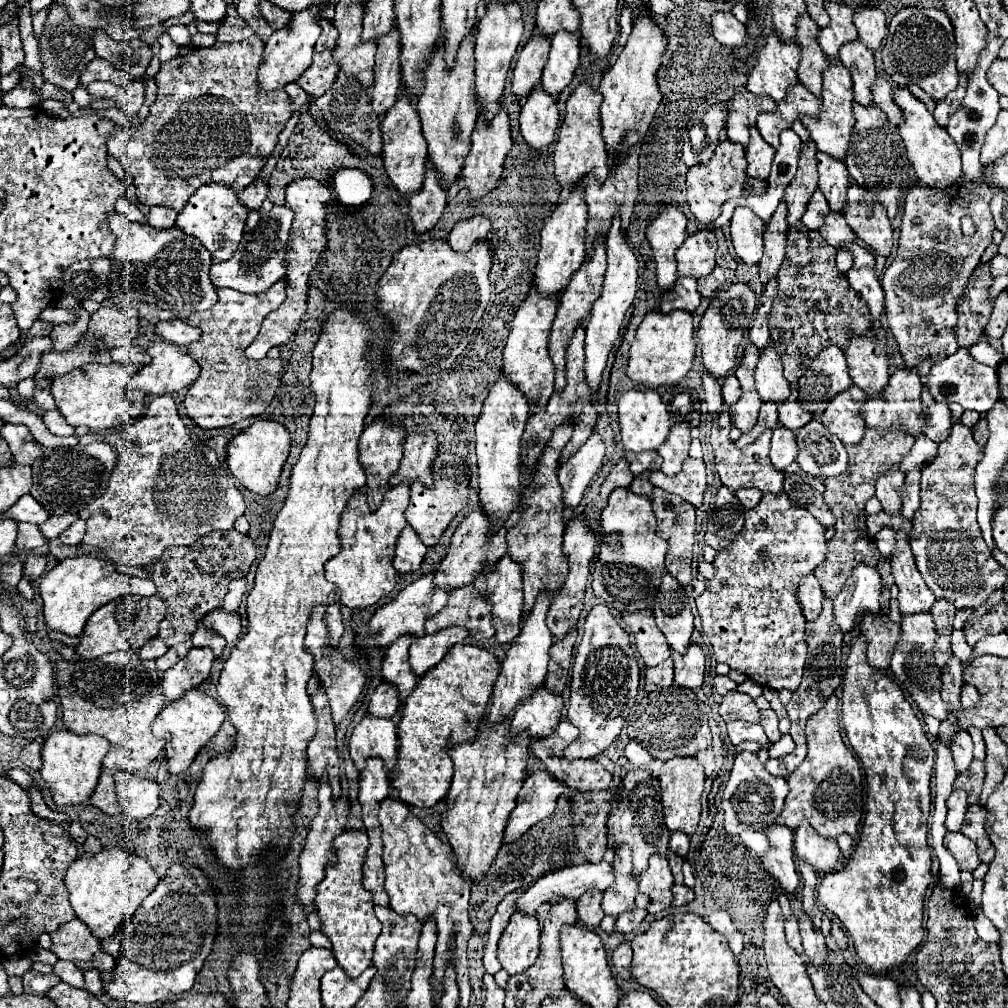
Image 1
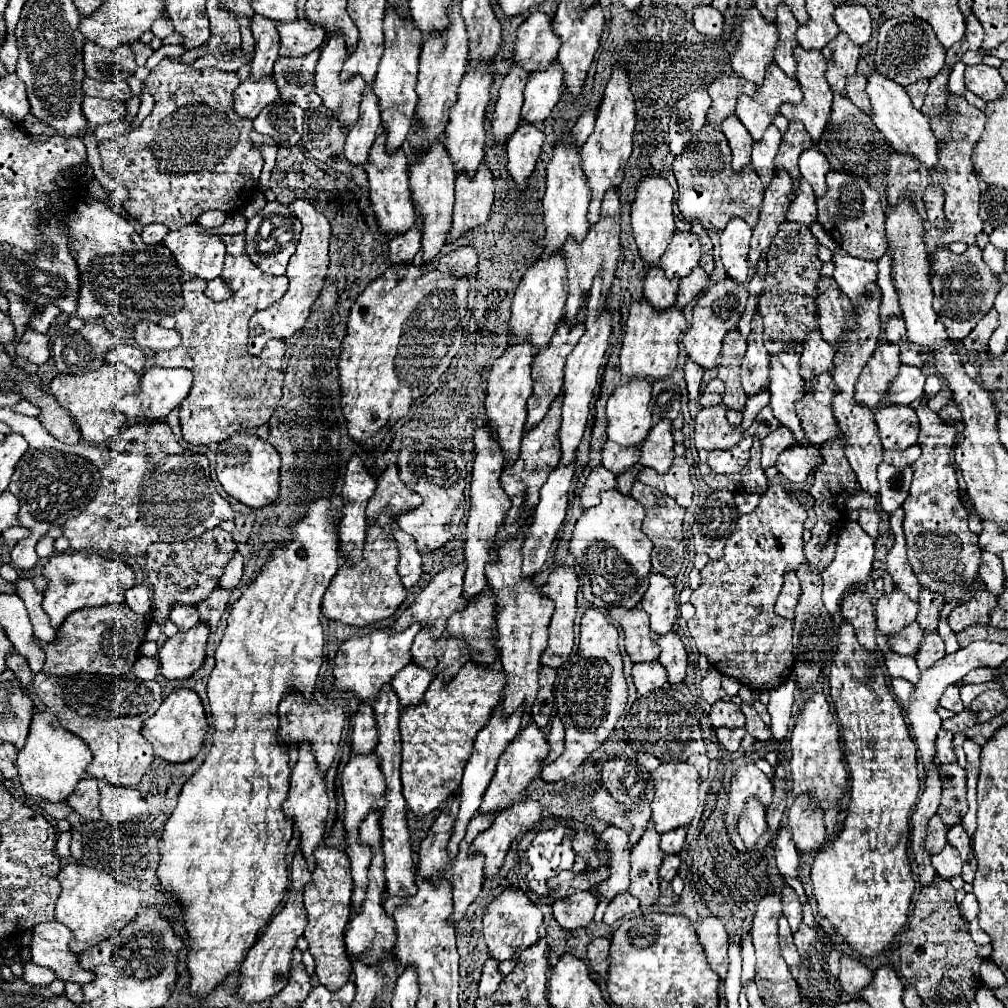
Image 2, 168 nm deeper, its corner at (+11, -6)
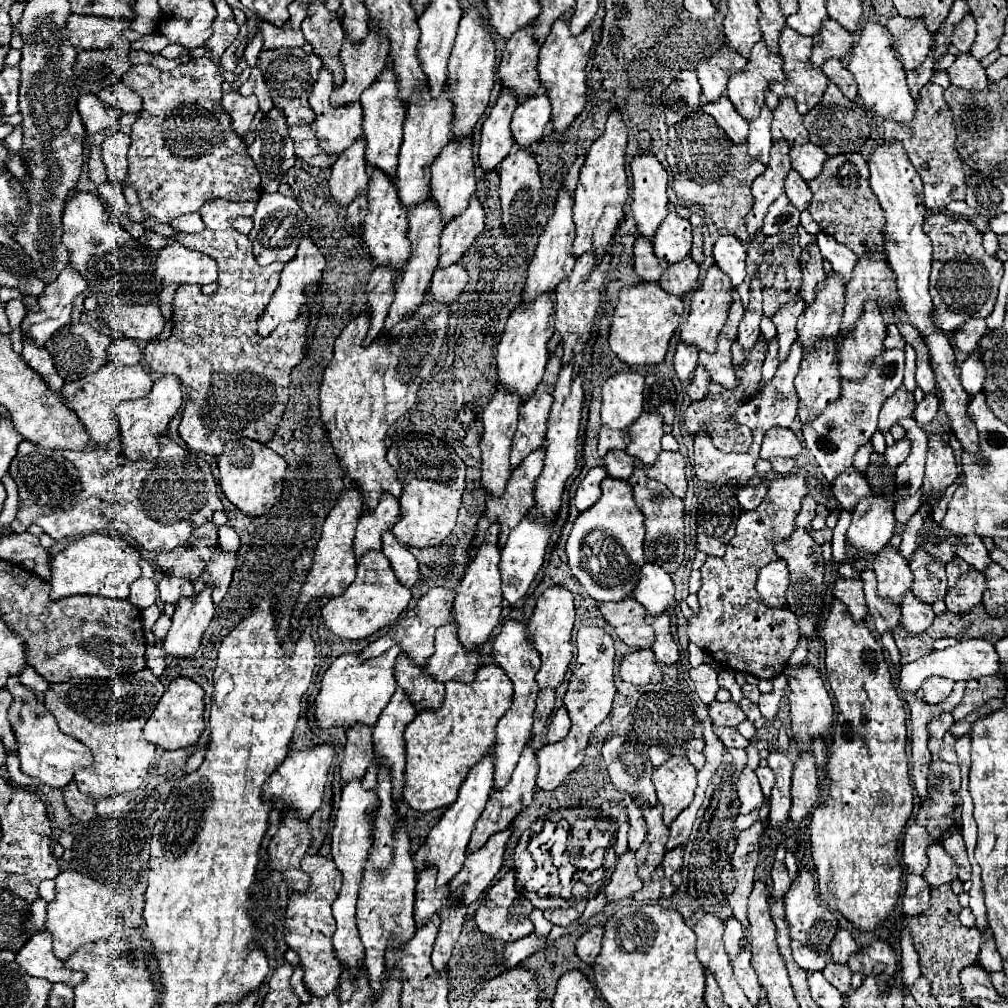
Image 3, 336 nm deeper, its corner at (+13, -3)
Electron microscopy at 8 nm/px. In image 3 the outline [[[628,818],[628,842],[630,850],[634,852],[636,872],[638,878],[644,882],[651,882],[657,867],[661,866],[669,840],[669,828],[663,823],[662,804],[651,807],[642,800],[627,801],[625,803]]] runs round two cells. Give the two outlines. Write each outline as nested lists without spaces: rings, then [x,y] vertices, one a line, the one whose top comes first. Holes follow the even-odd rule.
[[[634,800],[634,803],[642,809],[647,826],[645,840],[634,852],[638,878],[647,883],[651,882],[651,876],[663,862],[669,840],[669,828],[663,823],[662,804],[651,807],[642,800]]]
[[[627,801],[625,806],[629,825],[628,842],[630,850],[635,852],[645,840],[647,826],[645,818],[643,817],[643,811],[640,809],[639,805],[634,803],[634,801]]]

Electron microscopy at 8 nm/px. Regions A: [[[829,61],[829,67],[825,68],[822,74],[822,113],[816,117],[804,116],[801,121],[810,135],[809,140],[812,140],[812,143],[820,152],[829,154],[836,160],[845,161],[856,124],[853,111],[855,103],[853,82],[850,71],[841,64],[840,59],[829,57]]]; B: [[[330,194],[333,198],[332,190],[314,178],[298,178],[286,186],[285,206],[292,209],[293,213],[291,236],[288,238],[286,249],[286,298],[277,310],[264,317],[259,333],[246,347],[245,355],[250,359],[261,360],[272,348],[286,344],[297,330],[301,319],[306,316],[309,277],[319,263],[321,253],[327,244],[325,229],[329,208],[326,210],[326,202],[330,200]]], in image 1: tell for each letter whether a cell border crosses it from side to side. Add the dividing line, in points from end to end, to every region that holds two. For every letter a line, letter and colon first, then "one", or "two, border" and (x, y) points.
A: one
B: one

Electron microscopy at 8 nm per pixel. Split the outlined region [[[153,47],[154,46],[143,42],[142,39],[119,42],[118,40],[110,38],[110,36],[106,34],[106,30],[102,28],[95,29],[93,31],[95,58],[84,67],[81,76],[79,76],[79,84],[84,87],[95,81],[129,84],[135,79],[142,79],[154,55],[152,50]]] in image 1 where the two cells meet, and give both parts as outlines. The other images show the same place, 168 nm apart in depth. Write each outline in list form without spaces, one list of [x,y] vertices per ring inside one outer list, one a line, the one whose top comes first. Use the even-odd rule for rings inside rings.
[[[102,28],[93,31],[93,48],[95,57],[112,64],[113,67],[125,71],[135,79],[142,79],[146,68],[153,57],[153,47],[142,39],[128,42],[113,40]]]
[[[95,57],[91,62],[86,64],[81,76],[79,76],[79,84],[86,87],[95,81],[108,81],[114,84],[129,84],[135,80],[133,76],[129,76],[127,72],[120,71],[108,61]]]

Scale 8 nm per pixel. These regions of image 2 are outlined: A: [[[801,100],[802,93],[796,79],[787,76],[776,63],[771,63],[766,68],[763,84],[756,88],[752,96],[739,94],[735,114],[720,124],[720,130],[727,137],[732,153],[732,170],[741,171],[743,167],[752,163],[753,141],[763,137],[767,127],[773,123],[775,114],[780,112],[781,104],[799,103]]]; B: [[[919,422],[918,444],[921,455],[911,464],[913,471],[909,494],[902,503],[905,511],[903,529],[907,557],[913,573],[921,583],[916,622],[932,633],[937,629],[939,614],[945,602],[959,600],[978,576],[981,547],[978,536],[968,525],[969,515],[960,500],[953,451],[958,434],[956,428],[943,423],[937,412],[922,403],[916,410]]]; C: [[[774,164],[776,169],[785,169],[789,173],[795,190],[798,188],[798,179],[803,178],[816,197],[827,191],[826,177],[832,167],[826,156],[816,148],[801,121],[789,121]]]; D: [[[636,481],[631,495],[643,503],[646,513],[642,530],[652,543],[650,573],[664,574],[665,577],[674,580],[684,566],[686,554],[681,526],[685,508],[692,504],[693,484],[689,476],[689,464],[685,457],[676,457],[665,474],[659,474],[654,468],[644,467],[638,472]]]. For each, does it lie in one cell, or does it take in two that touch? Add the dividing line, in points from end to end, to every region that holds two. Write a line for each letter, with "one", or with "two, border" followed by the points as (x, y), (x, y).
A: two, border (733, 115), (741, 122), (754, 140)
B: two, border (921, 587), (923, 586), (938, 593), (946, 601)
C: two, border (814, 146), (808, 147), (798, 157), (797, 166), (802, 177)
D: two, border (637, 482), (655, 487), (685, 507)

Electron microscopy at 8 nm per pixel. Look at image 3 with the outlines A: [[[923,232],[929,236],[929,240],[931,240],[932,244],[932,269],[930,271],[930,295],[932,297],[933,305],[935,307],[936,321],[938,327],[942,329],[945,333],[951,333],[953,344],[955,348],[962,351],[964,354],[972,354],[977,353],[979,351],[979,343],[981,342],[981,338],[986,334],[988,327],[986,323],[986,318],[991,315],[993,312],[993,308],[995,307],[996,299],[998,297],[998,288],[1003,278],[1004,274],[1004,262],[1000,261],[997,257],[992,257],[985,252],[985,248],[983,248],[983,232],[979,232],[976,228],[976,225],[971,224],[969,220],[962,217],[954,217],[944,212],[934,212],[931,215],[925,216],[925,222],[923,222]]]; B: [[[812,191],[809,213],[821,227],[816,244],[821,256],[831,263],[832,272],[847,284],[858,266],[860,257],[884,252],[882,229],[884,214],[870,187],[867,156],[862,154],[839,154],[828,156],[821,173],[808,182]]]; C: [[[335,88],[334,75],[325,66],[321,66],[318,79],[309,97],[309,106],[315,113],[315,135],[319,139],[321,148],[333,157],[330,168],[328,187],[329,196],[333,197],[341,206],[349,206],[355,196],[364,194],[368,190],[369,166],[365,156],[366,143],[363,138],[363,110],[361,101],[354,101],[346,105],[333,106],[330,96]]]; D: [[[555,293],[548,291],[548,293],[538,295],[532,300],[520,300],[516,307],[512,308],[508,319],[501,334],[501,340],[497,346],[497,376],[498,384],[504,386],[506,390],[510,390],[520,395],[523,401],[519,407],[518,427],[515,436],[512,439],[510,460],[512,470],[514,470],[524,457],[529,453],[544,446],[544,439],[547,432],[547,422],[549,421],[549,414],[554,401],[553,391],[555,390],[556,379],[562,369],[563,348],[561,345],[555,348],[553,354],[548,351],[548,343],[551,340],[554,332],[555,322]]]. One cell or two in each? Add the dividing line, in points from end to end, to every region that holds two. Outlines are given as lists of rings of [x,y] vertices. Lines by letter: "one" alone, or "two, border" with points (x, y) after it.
A: two, border (985, 319), (979, 317), (969, 318), (951, 333)
B: two, border (820, 231), (822, 230), (830, 234), (859, 258)
C: two, border (362, 136), (356, 138), (334, 158)
D: two, border (550, 354), (538, 385), (523, 401)

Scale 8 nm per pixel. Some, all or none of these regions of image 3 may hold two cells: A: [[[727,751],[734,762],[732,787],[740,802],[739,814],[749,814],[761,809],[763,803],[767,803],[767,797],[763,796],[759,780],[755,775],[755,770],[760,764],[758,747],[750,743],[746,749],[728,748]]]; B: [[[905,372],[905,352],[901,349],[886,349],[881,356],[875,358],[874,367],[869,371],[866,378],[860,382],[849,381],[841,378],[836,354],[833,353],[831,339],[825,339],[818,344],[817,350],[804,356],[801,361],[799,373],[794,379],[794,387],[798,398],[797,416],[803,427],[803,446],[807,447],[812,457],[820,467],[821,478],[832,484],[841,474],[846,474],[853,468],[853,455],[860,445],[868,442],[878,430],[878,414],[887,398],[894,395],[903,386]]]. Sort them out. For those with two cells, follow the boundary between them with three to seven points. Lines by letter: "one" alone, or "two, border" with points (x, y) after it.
A: two, border (745, 749), (746, 762), (740, 772), (735, 788)
B: two, border (842, 378), (839, 384), (839, 396), (812, 421), (803, 424)

